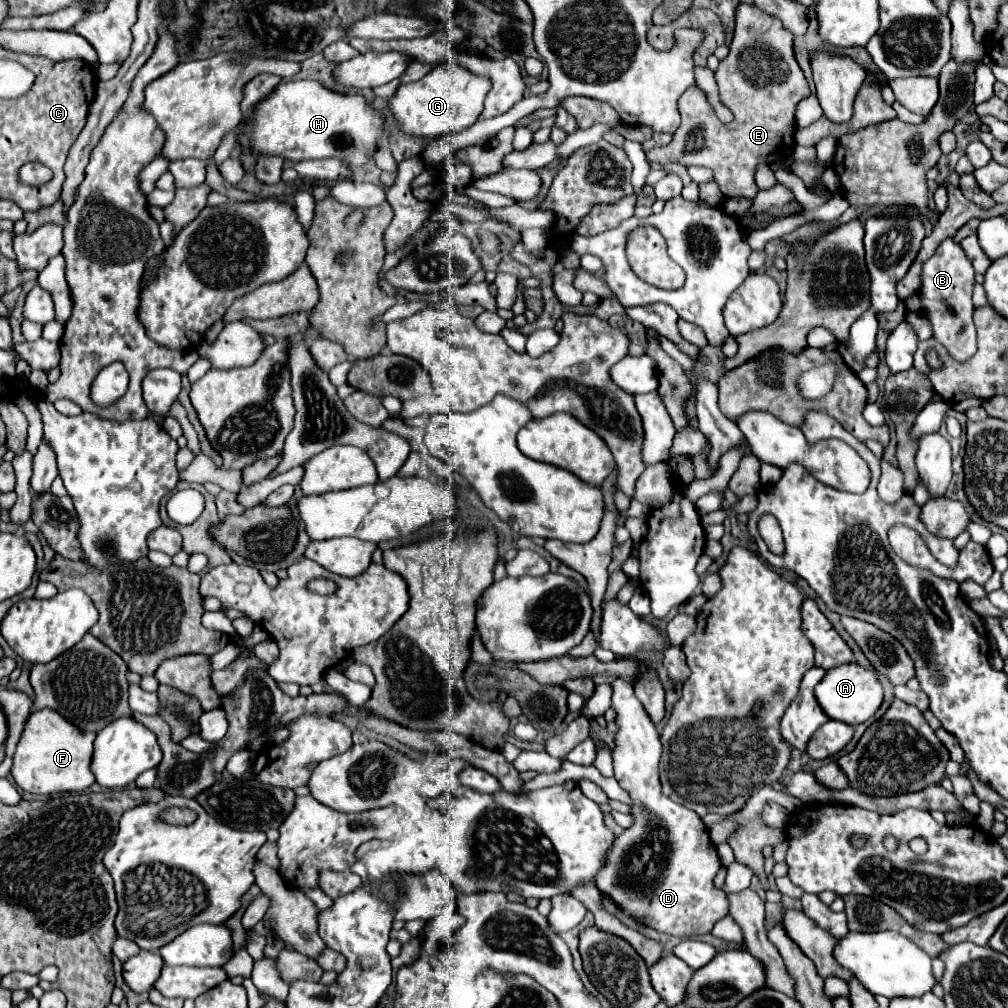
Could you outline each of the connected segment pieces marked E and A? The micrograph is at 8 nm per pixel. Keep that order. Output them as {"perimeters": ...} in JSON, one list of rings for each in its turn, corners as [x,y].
{"perimeters":[[[[740,4],[736,10],[736,30],[734,30],[734,40],[730,44],[730,54],[724,60],[720,60],[720,66],[714,76],[718,84],[720,102],[726,108],[730,108],[730,112],[734,114],[734,120],[730,124],[720,122],[712,104],[708,104],[708,98],[704,96],[704,92],[698,86],[686,88],[686,92],[678,100],[682,122],[676,134],[672,136],[672,142],[662,148],[652,148],[648,152],[648,160],[658,164],[680,162],[684,166],[706,166],[714,172],[720,192],[726,198],[752,198],[758,190],[754,180],[756,168],[760,164],[784,162],[784,154],[792,154],[794,132],[796,132],[794,110],[800,98],[810,94],[804,72],[800,70],[794,58],[794,36],[780,24],[780,20],[764,14],[756,6]]],[[[848,662],[848,664],[828,670],[824,680],[820,680],[820,684],[814,688],[814,696],[830,720],[840,720],[850,726],[858,726],[858,724],[866,722],[880,708],[882,686],[870,670],[858,666],[856,662]]]]}

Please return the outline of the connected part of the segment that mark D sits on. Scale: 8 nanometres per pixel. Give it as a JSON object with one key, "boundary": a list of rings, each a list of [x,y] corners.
{"boundary":[[[616,680],[610,686],[612,686],[612,710],[616,712],[614,722],[618,726],[616,748],[614,748],[614,776],[634,802],[632,804],[634,826],[628,828],[622,836],[616,836],[606,866],[598,874],[596,880],[598,890],[616,900],[616,904],[622,906],[626,912],[632,912],[632,916],[644,918],[648,926],[652,926],[658,932],[666,932],[680,938],[688,938],[692,934],[706,934],[720,918],[728,914],[728,898],[722,890],[714,886],[714,876],[722,866],[716,846],[712,844],[708,830],[696,812],[672,802],[660,792],[658,762],[662,756],[662,744],[656,726],[644,712],[640,700],[634,696],[632,684]]]}

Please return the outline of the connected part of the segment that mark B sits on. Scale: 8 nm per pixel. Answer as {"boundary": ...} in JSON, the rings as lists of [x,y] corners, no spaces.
{"boundary":[[[944,240],[936,252],[922,266],[920,284],[920,306],[928,322],[932,324],[934,338],[944,344],[954,360],[968,360],[976,354],[976,328],[972,324],[972,288],[974,288],[974,268],[964,256],[962,248],[952,240]]]}

